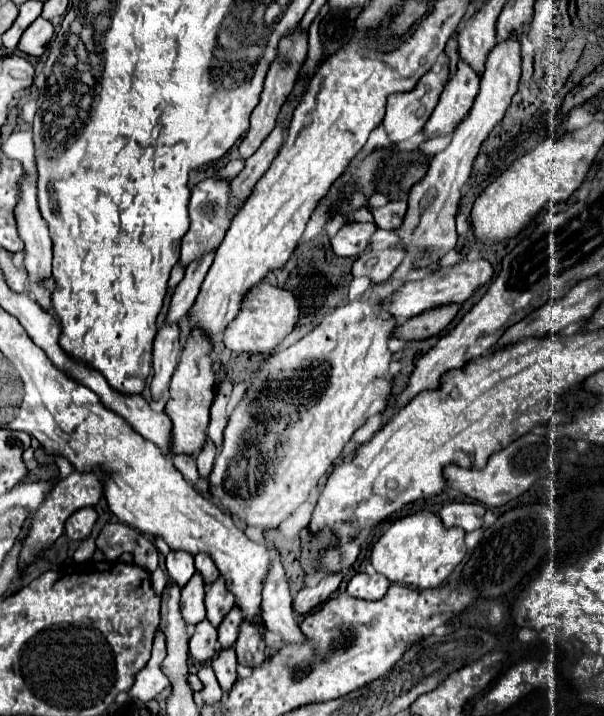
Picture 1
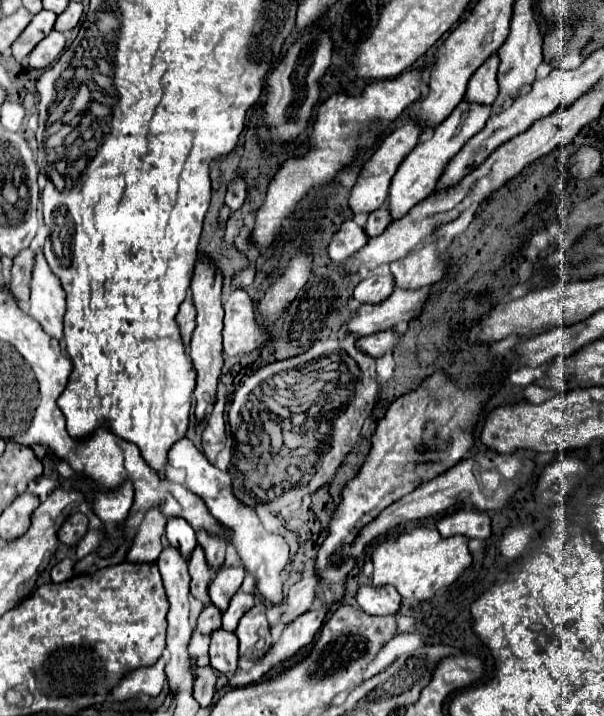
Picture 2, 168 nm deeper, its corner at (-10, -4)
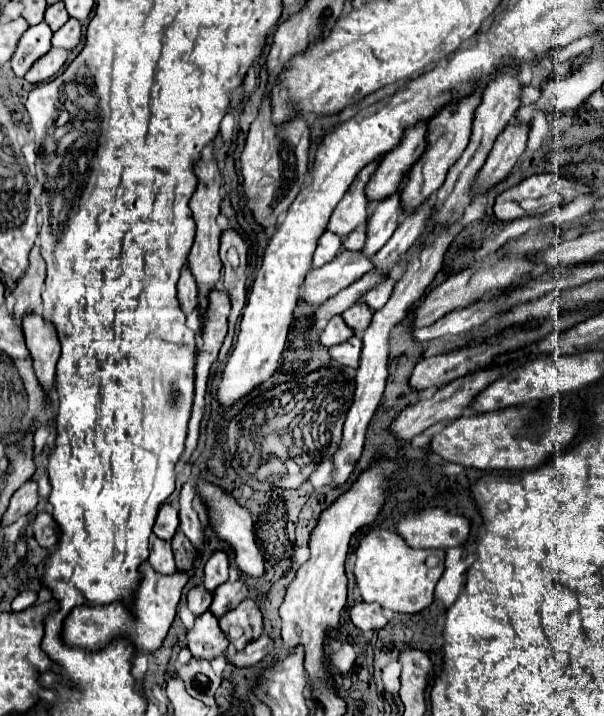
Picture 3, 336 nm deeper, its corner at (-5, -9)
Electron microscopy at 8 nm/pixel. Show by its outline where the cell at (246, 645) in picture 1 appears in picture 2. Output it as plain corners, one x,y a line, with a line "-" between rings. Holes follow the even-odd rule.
258,602
254,608
250,608
238,622
238,628
234,630
240,642
240,656
248,660
260,660
272,646
268,620
266,620
266,604

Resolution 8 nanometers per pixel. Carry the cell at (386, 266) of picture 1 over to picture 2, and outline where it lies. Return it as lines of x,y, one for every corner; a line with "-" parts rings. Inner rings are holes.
390,274
384,276
372,276
368,280
362,280
356,288
354,288
354,300
362,302
362,304
376,304
376,302
384,302
384,298
388,298
388,294
392,294
394,290
394,282

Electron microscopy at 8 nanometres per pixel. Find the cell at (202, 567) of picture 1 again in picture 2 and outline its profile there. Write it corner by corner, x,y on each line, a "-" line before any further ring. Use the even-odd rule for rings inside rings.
196,530
196,540
206,552
206,560
212,566
212,570
218,570
224,566
224,552
226,552
226,542
220,538
214,538
206,530

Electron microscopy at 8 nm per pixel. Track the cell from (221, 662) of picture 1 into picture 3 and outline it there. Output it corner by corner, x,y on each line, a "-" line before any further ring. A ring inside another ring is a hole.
205,611
205,615
195,619
195,629
187,633
187,647
193,657
205,661
213,661
227,653
229,643
223,639
217,619
211,615
211,611

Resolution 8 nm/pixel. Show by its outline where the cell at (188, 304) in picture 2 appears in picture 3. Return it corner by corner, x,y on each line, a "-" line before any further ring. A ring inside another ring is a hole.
187,269
181,271
181,279
177,283
177,297
179,297
179,305
181,305
185,315
195,313
195,309
197,309
197,287
195,287
195,279
191,279
191,273

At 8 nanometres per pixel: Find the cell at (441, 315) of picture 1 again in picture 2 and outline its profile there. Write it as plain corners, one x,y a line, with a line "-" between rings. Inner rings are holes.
384,330
384,332
376,332
372,336
364,336
364,338
358,338
356,342
356,348
372,358
380,358
384,356
386,352
392,352
394,344
400,340
400,334
392,332
392,330

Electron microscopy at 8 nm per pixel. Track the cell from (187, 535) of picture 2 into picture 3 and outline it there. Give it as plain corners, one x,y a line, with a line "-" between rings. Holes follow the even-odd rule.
165,503
157,515
157,521
155,521
155,527
153,527
153,533
163,539
163,541
171,541
173,535
177,533
179,529
179,515
177,511
173,509
171,503

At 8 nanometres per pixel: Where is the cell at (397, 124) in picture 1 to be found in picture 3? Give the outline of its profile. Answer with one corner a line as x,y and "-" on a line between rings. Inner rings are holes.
383,157
367,163
363,167
363,171
357,173
355,181
351,183
345,197
339,201
339,205
335,207
335,211
333,211
333,215
329,219
329,225
327,225
329,231
333,231
333,233
337,233
341,237
347,237
357,227
367,225
369,197
365,193
365,187
367,187
367,179
373,177
373,173
375,173
375,169
379,167
381,161
383,161

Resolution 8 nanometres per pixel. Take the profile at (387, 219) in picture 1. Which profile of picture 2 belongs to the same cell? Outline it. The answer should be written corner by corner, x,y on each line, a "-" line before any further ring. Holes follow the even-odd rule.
386,208
374,210
374,212
368,214
368,220
366,220
366,224
364,224
364,232
366,232
370,238
372,238
372,236
380,236
380,234
388,228
390,222
392,222
392,220
390,220
390,214
388,214

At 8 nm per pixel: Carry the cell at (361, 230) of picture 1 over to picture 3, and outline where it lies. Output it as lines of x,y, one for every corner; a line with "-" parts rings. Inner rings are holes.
325,231
315,249
313,267
323,267
325,263
331,263
337,257
337,253
341,251
341,247
343,247
343,239
331,231

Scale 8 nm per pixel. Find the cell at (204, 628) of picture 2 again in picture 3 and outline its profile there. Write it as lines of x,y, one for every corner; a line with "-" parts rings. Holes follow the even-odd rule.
193,587
193,589
189,591
189,595
187,595
187,607
191,609
191,613
193,613
195,617
199,617
199,615
203,615
205,611
209,611
211,601
213,601
213,597
211,597
209,591
205,591
203,587

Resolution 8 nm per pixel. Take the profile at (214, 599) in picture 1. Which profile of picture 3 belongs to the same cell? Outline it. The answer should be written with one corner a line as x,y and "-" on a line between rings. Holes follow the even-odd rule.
217,551
217,553
213,553
213,557
205,565
203,587
213,595
215,589
227,581
229,581
229,561
223,551

